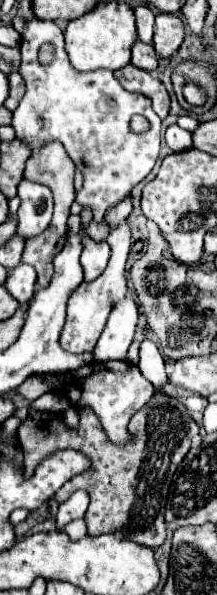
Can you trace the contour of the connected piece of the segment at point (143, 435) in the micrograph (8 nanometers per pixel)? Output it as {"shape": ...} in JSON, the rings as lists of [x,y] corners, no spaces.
{"shape":[[[156,390],[152,398],[128,422],[132,442],[116,446],[114,442],[108,442],[108,438],[104,436],[104,428],[100,426],[100,420],[96,418],[96,414],[92,414],[92,410],[76,410],[80,414],[76,430],[68,430],[68,426],[60,422],[58,412],[30,410],[28,418],[18,428],[26,476],[30,476],[40,458],[52,454],[52,450],[76,448],[84,452],[92,460],[90,470],[66,482],[54,498],[66,500],[74,490],[86,490],[90,494],[90,510],[86,512],[90,536],[122,530],[130,540],[148,548],[158,548],[166,538],[164,508],[170,482],[178,464],[190,450],[192,438],[198,436],[198,424],[192,420],[180,400],[170,398],[164,390]]]}

